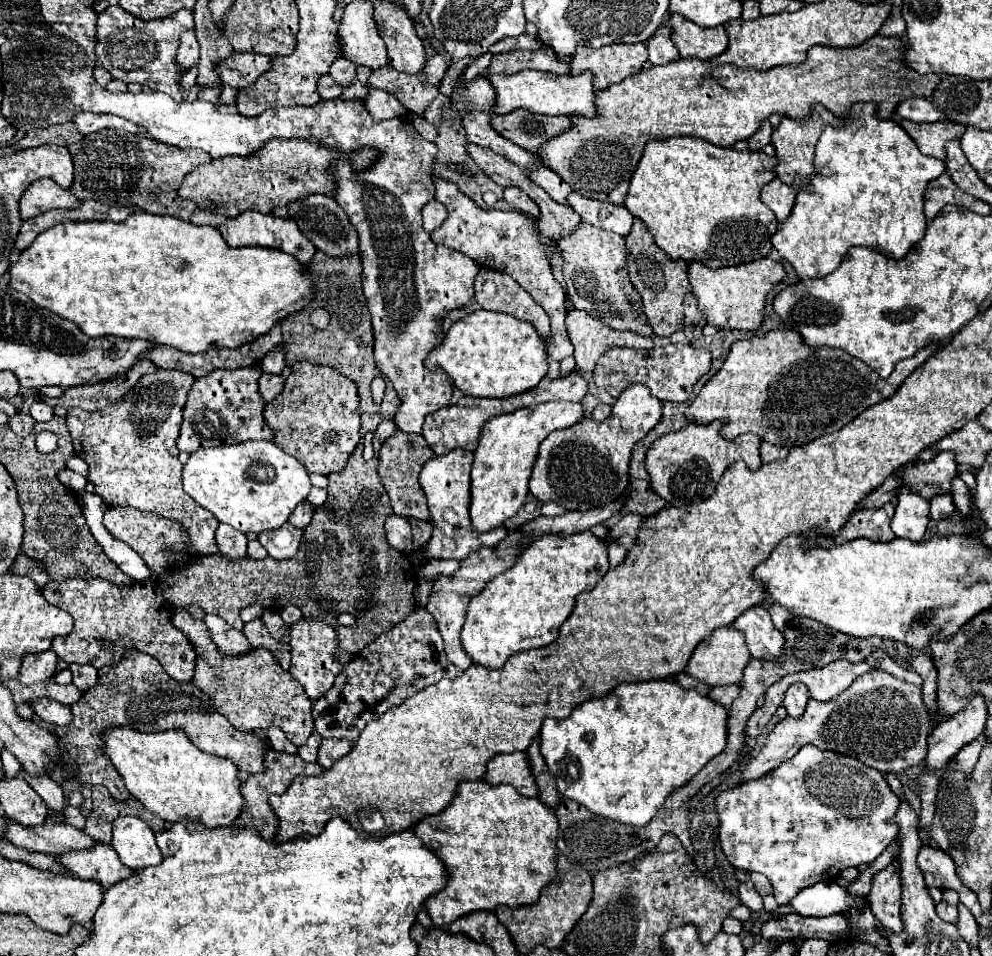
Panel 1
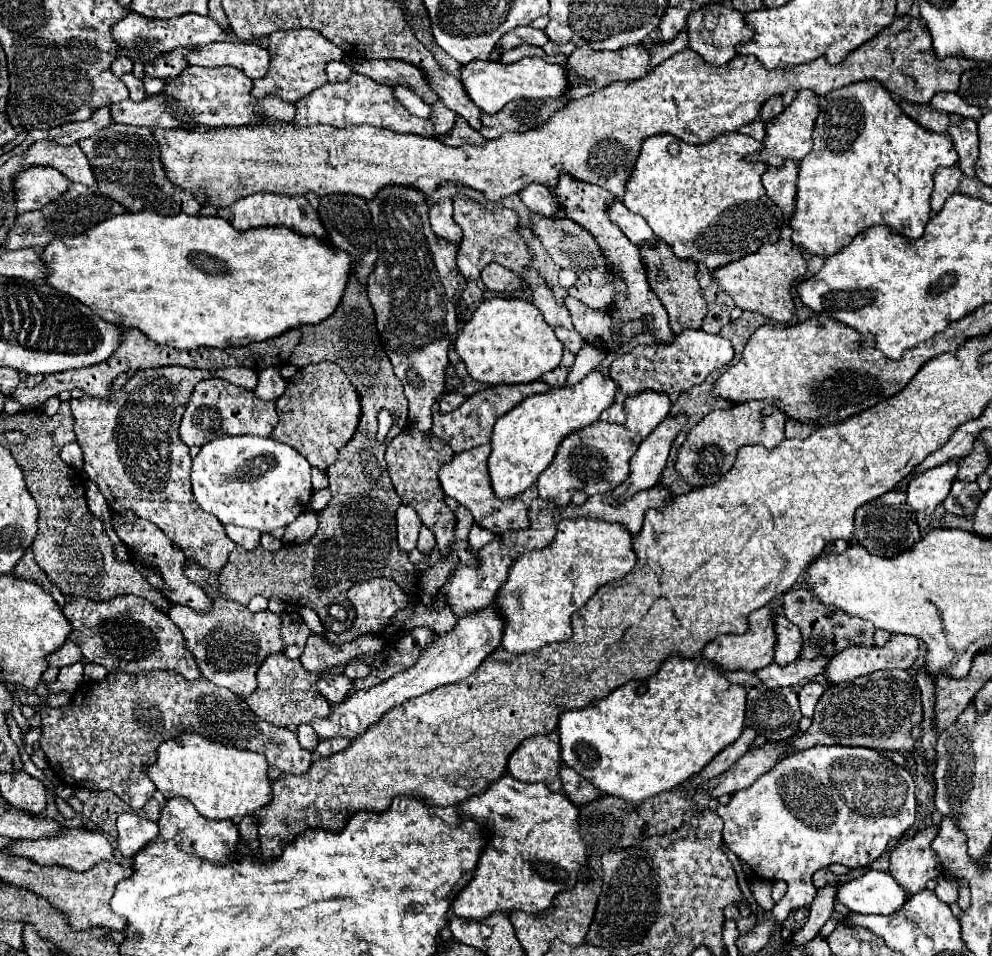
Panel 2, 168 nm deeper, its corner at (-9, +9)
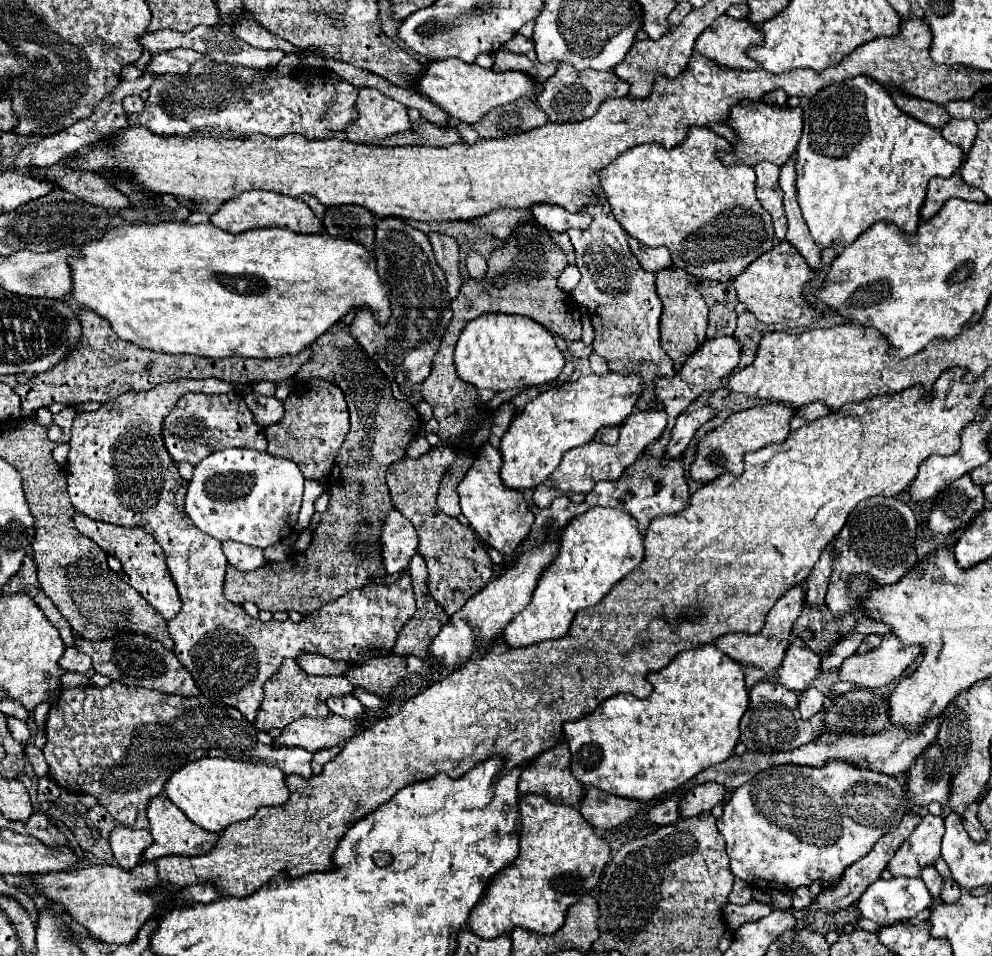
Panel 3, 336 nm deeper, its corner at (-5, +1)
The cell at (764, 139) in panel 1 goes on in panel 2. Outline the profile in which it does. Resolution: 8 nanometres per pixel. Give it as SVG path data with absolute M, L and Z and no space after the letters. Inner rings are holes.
M779 96L775 98L769 98L763 108L761 108L761 122L771 122L775 116L779 116L783 112L783 100Z

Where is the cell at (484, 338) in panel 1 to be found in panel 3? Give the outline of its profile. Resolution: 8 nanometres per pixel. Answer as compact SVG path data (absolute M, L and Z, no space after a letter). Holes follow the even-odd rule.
M483 314L463 328L455 346L455 368L461 380L495 392L553 382L565 366L555 338L539 322L515 314Z

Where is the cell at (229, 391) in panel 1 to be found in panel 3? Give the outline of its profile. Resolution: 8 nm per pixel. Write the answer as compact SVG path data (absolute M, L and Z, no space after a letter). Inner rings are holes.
M185 394L163 420L163 444L173 462L199 464L205 456L223 448L251 448L267 452L267 438L247 408L243 396L231 394Z

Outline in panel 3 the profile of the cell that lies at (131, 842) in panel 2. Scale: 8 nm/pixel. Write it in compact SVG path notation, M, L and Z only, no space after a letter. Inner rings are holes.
M117 824L109 836L109 844L119 866L133 870L141 862L143 852L153 844L153 836L149 830L133 830Z

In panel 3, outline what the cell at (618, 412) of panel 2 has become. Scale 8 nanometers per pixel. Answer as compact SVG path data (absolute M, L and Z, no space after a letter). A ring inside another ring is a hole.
M601 428L593 440L603 444L615 444L619 440L619 428Z

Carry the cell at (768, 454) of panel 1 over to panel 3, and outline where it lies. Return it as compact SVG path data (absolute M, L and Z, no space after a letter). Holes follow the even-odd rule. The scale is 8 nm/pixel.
M823 402L807 404L807 406L803 406L803 408L799 408L799 410L797 410L797 414L795 414L793 422L791 422L791 428L793 428L793 430L797 430L797 428L799 428L799 424L815 422L817 418L827 416L829 412L831 412L831 410L829 410L829 408L827 408L827 404L823 404Z

